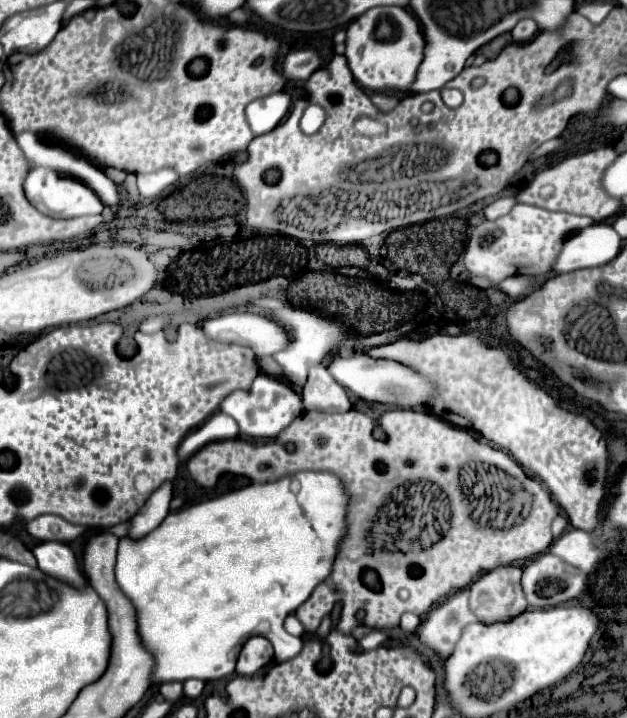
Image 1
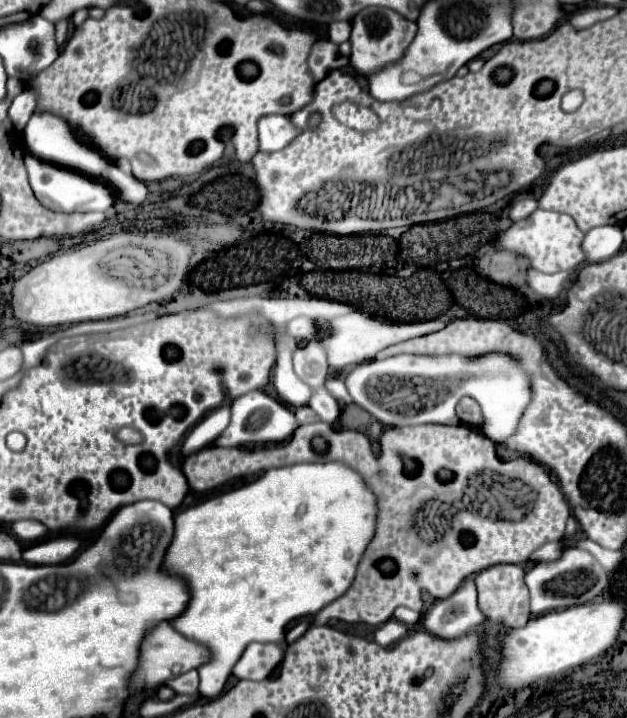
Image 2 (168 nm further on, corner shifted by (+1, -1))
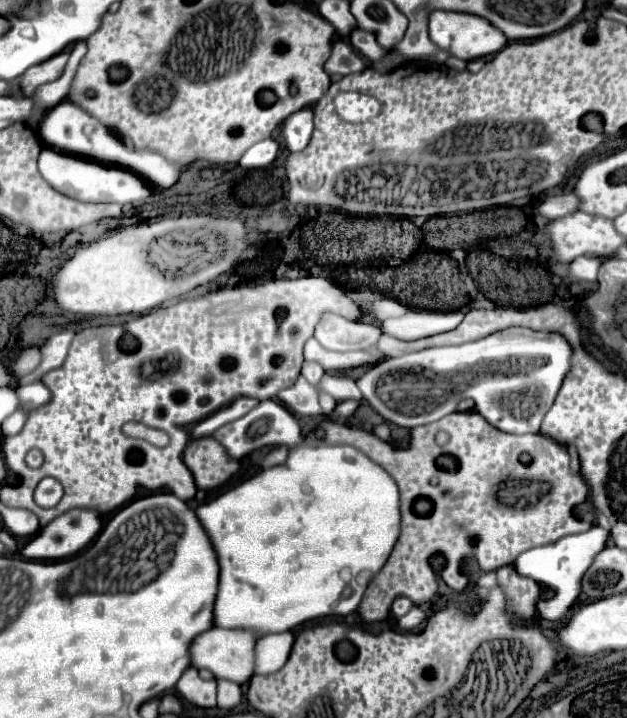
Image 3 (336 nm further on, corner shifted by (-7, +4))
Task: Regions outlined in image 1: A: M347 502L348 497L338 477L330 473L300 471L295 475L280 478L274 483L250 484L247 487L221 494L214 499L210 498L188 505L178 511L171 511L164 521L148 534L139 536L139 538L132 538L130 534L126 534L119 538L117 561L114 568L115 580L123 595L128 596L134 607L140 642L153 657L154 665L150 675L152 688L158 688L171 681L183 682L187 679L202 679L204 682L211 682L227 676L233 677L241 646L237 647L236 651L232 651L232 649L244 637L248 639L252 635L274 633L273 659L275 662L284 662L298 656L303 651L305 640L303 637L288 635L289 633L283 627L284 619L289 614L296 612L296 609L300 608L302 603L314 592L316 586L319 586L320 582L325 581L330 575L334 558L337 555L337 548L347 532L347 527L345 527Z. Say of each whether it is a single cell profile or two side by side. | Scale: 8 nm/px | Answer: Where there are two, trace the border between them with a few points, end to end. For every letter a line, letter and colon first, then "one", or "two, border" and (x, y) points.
A: one

